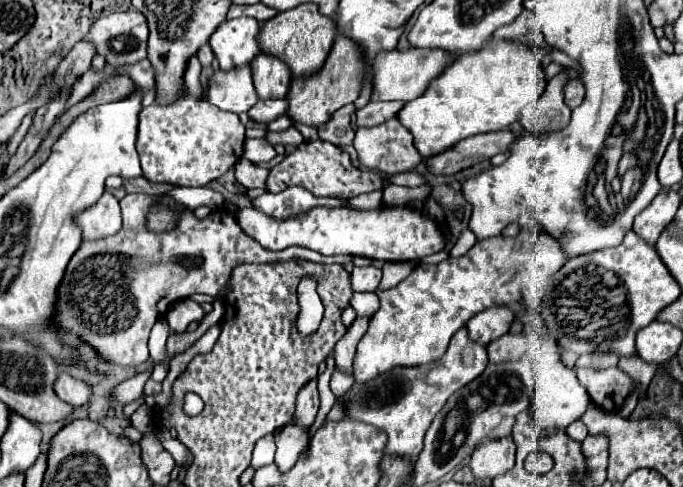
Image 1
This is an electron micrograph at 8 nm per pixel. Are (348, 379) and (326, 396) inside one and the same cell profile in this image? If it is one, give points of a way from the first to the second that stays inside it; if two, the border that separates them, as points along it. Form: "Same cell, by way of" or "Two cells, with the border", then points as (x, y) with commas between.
Two cells, with the border (335, 369), (330, 380), (330, 390), (338, 399)

